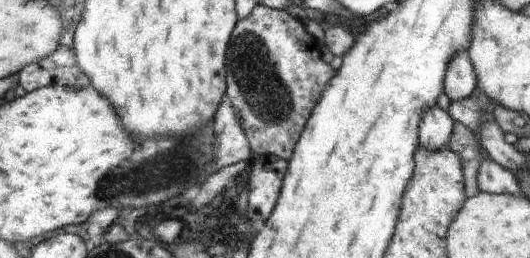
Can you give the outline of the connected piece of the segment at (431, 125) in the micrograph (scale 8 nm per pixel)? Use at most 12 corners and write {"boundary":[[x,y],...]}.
{"boundary":[[434,105],[422,123],[421,147],[447,149],[452,116]]}

